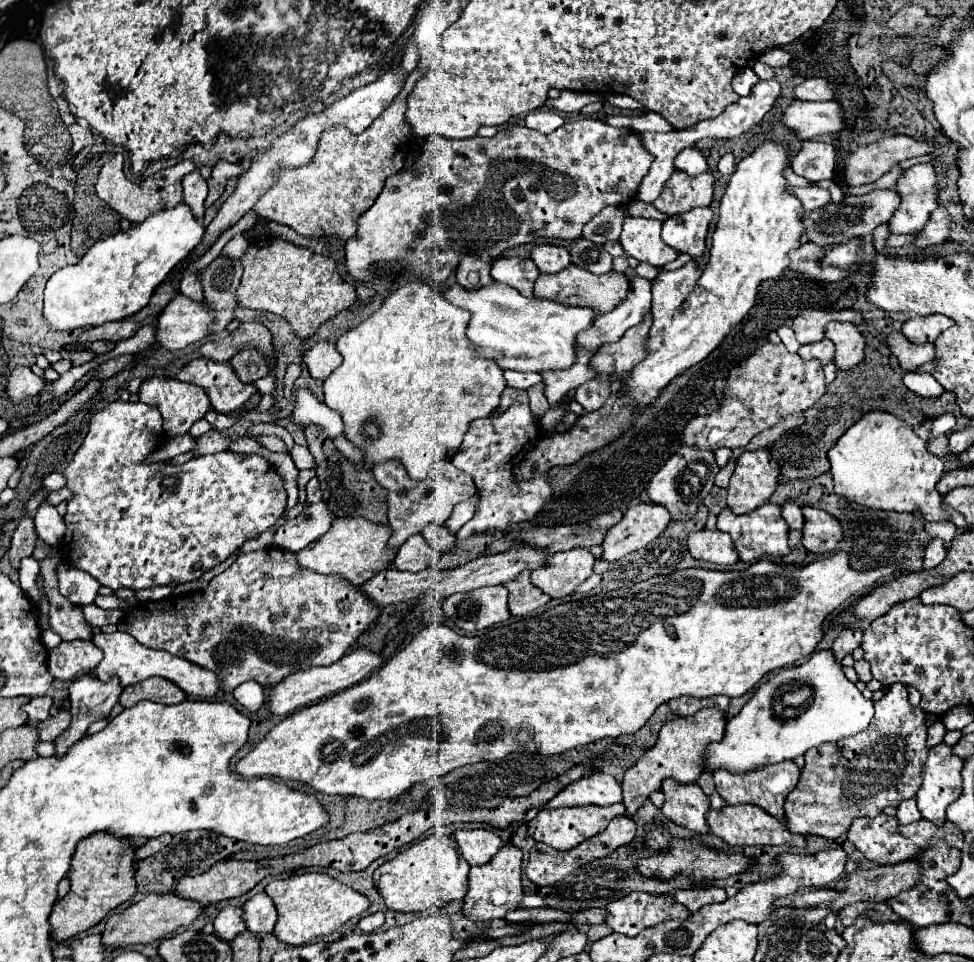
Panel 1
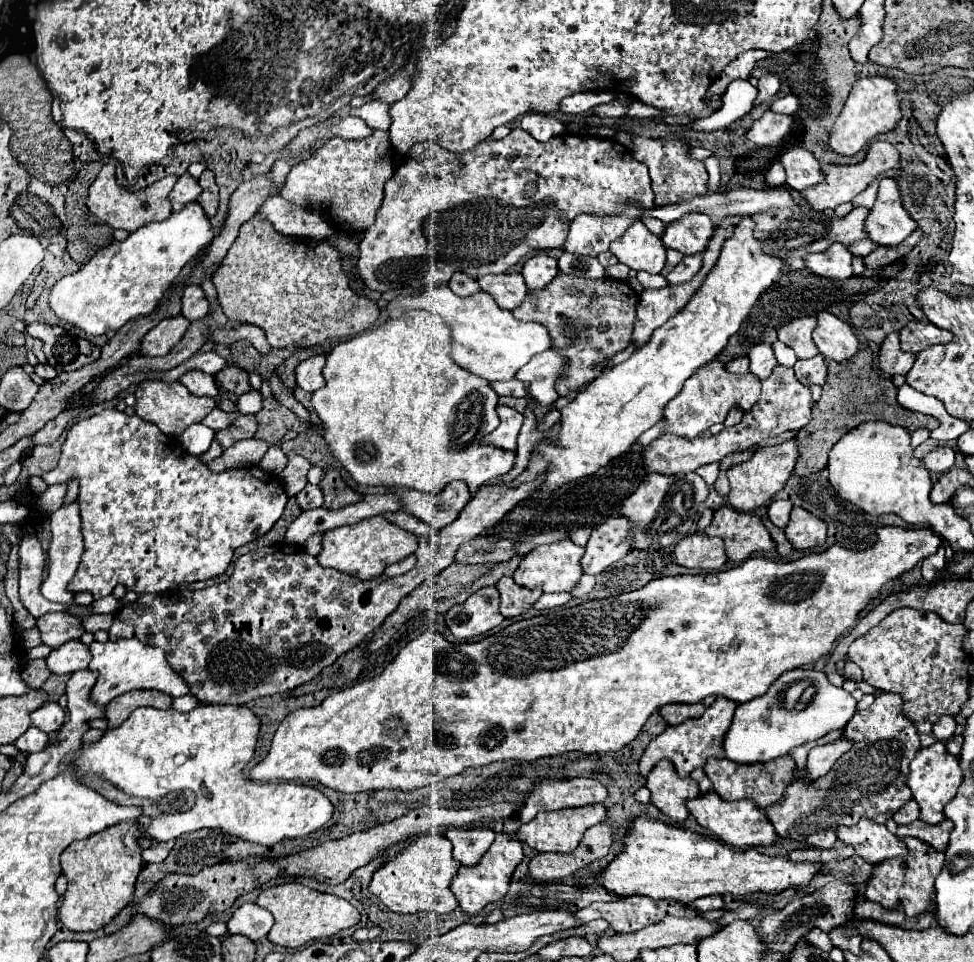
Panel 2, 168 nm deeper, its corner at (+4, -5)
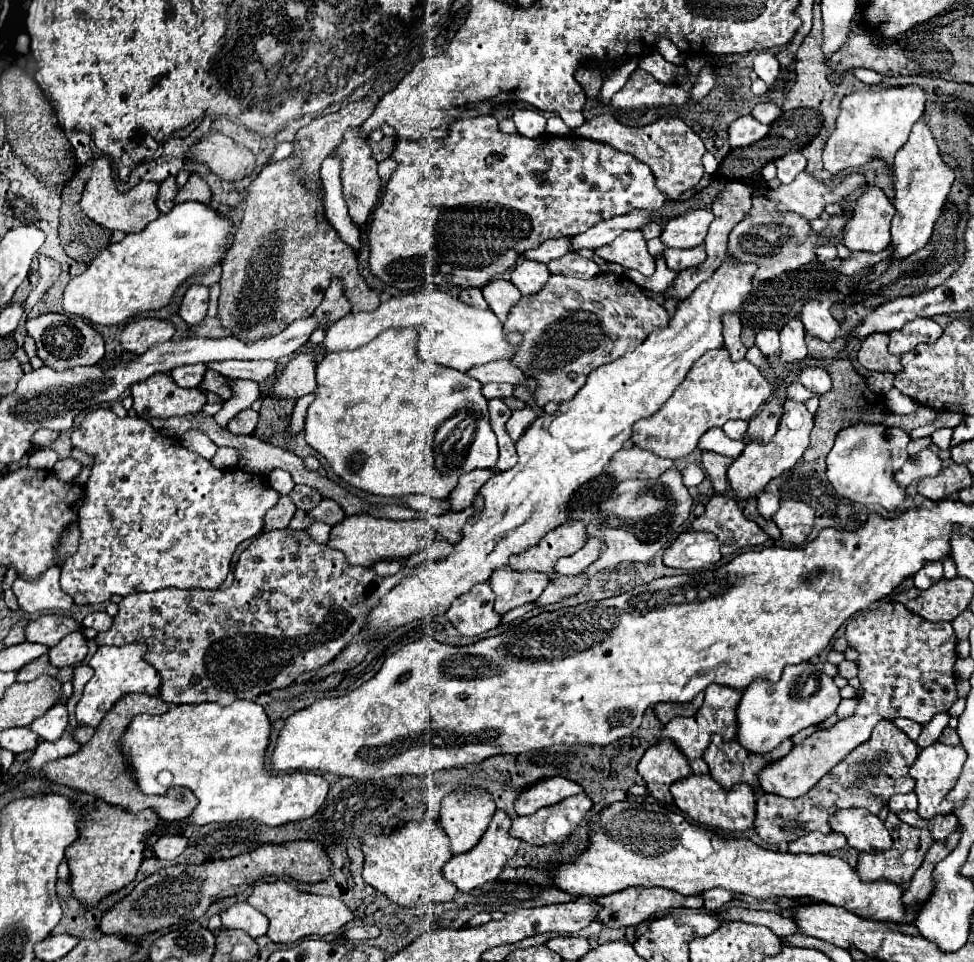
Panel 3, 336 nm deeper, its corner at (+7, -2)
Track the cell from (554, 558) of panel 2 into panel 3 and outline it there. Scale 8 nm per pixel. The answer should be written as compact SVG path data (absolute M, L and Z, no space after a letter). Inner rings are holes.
M570 520L556 530L548 532L538 546L528 548L522 554L510 556L510 568L514 570L538 570L552 574L554 564L562 556L572 556L584 546L586 526L580 520Z

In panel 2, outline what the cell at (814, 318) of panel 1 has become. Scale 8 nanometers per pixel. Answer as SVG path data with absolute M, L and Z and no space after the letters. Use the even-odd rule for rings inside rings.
M797 317L785 327L779 329L779 341L789 345L799 359L811 359L815 357L815 343L811 339L811 333L815 329L815 317Z

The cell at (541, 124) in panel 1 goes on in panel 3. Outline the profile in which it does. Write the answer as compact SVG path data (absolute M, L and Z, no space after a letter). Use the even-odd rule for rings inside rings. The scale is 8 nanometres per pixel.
M516 108L512 112L512 120L518 128L518 132L526 138L538 138L544 134L546 128L546 118L538 112L538 110L524 110L524 108Z

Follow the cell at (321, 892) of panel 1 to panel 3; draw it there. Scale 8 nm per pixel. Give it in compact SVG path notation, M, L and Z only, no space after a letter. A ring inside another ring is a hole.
M274 882L274 884L256 884L254 892L248 898L248 904L260 910L268 920L268 938L272 942L280 944L292 944L296 940L308 938L308 936L326 936L348 924L354 914L346 908L346 904L332 896L314 896L306 892L294 890L286 882Z

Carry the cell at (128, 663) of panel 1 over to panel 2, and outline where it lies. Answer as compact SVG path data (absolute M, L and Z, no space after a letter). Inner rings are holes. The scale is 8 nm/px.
M119 639L119 641L107 641L107 643L93 641L89 649L93 655L89 669L99 673L99 679L93 687L93 701L97 701L99 705L107 705L111 699L133 689L159 689L163 693L169 693L171 697L191 695L189 685L181 681L179 673L175 673L169 661L165 661L165 653L157 647L143 645L137 639Z

